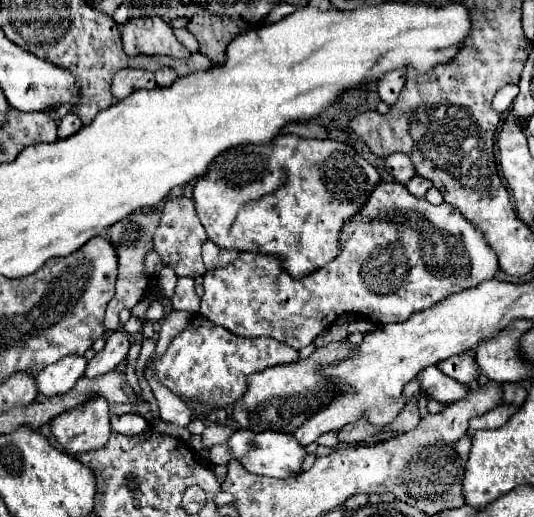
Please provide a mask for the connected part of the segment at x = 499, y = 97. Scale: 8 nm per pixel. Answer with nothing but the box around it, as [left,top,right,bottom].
[494,86,518,114]

